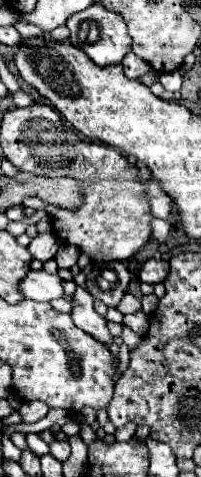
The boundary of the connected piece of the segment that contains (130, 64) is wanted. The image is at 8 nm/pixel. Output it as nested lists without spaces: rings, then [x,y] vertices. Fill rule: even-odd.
[[[128,53],[122,59],[122,67],[124,67],[124,75],[130,77],[130,79],[138,79],[140,75],[150,71],[150,65],[144,59],[140,59],[138,55],[134,55],[134,53]]]

